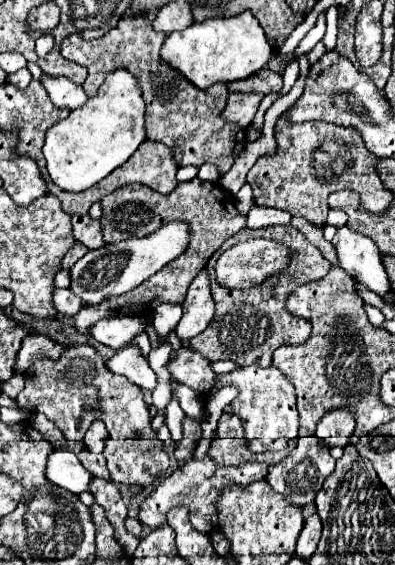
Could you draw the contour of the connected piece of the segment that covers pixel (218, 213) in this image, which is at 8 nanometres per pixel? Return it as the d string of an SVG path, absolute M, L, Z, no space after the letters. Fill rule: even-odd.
M198 177L186 183L178 183L176 189L168 195L156 193L154 189L148 189L146 185L124 185L116 189L114 193L102 197L100 203L102 203L100 223L102 223L102 233L106 243L120 243L132 237L146 237L148 233L154 233L156 229L172 223L172 219L184 221L190 227L190 241L188 241L188 249L176 261L170 261L168 265L164 265L160 273L152 275L148 281L144 281L144 285L132 289L132 293L124 293L112 301L110 299L102 301L100 305L82 307L72 317L74 329L78 333L90 333L90 327L104 317L138 315L138 313L150 315L160 303L180 305L186 297L186 291L192 279L198 275L200 269L204 269L212 253L226 239L230 239L234 233L246 227L246 216L236 209L234 195L228 195L224 189L220 189L218 183L202 181Z

